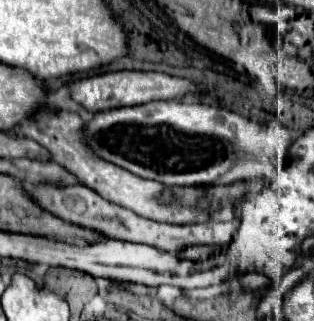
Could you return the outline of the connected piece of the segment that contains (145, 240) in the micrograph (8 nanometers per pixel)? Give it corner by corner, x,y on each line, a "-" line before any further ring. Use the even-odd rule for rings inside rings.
24,184
28,190
32,190
30,194
36,194
36,202
56,214
58,218
84,226
84,228
92,228
98,230
100,234
108,236
108,238
118,238
118,240
126,240
126,242
140,242
140,244
148,244
154,248
160,248
164,252
170,254
178,254
180,250
184,250
184,246
228,246
232,242
232,236
236,232
236,228
240,226
240,218
232,218
232,220
204,220
204,222
192,222
192,224
164,224
164,222
154,222
148,218
138,216
136,212
112,204
108,200
104,200
102,196
98,196
94,190
86,188
86,186
68,186
68,188
54,188
50,184
38,184
38,186
28,186

